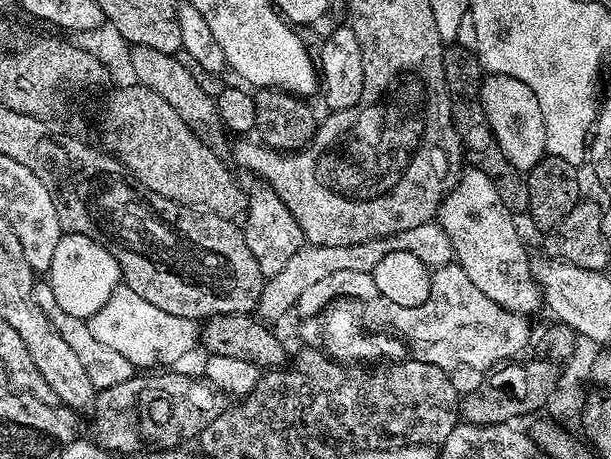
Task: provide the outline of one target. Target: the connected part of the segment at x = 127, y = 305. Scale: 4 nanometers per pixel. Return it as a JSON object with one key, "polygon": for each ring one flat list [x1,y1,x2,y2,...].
{"polygon":[[119,287,87,319,87,328,92,337,99,343,119,351,123,359,127,359,138,370,153,371,158,367,173,367,176,361,181,361,193,348,199,345,198,322,171,315,167,311,159,311,155,303,147,303,140,295,135,295,127,287]]}

